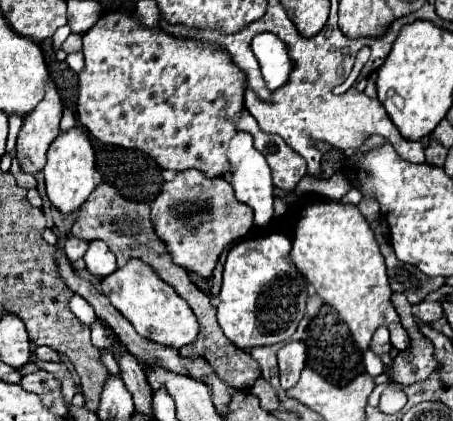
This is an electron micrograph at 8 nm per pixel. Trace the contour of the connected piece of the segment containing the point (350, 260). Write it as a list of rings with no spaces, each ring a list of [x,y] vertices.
[[[328,199],[306,205],[296,221],[290,255],[322,301],[338,311],[360,349],[368,349],[372,333],[380,325],[388,327],[392,347],[402,351],[410,345],[408,333],[400,325],[398,313],[390,301],[392,289],[386,277],[384,257],[380,255],[372,229],[356,205],[342,205]]]

